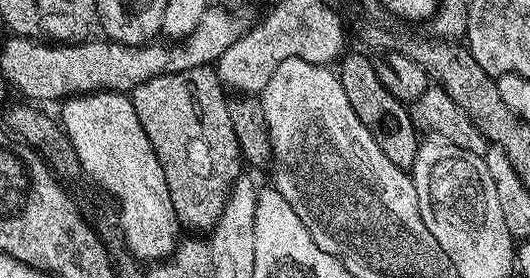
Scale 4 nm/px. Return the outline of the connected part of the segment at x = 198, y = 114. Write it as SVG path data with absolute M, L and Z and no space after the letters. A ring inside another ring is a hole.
M212 66L196 67L195 69L187 69L183 73L155 77L151 81L139 85L131 92L131 98L135 105L135 113L139 117L143 129L147 133L147 137L151 141L151 149L155 149L155 153L159 157L159 165L163 165L163 177L167 177L167 189L171 189L171 205L175 205L177 221L181 224L182 228L189 230L190 227L190 229L193 230L190 232L193 233L205 233L201 231L209 233L213 231L229 201L229 195L233 192L233 187L243 175L243 171L241 171L241 167L243 168L241 146L237 140L237 134L235 133L231 103L230 100L225 100L225 95L227 96L226 88L222 87L221 79L218 77L216 70L214 70Z

